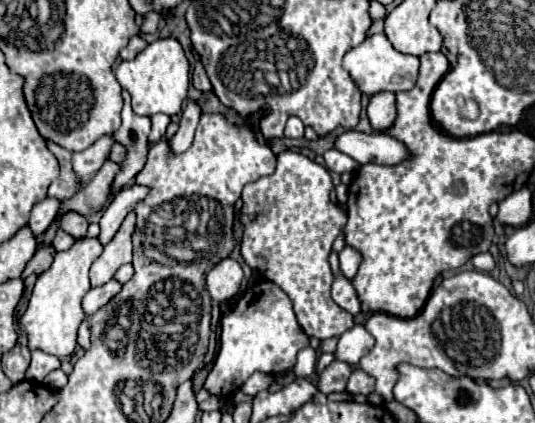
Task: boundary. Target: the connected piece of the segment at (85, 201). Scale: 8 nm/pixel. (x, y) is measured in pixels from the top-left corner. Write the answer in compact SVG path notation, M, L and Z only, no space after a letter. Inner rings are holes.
M106 160L104 166L98 170L98 174L86 186L82 186L70 200L64 200L62 206L60 206L56 222L46 230L44 244L52 242L54 232L58 230L58 220L60 220L60 216L64 212L74 210L74 212L80 212L84 216L92 216L92 214L100 212L100 208L106 206L106 202L108 202L108 198L112 194L112 182L114 182L118 172L120 172L120 166L116 162L112 162L112 160Z

